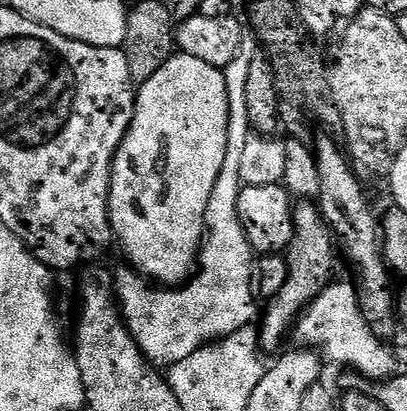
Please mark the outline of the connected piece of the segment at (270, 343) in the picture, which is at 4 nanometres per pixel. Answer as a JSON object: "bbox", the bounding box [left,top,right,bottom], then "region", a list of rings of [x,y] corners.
{"bbox":[259,204,338,355],"region":[[[300,204],[292,211],[292,245],[286,251],[288,259],[288,275],[286,285],[278,296],[267,303],[268,311],[264,314],[264,323],[259,323],[260,349],[265,355],[275,355],[287,338],[293,333],[300,320],[300,315],[308,309],[308,305],[333,281],[332,261],[338,258],[338,250],[334,245],[334,235],[327,220],[320,212],[319,205]]]}

